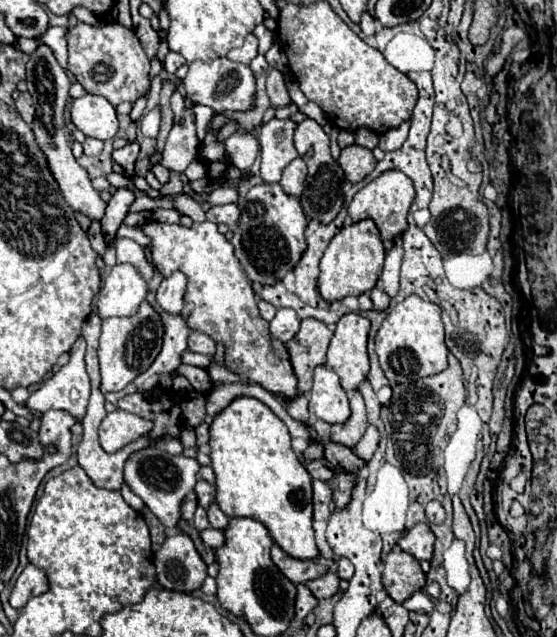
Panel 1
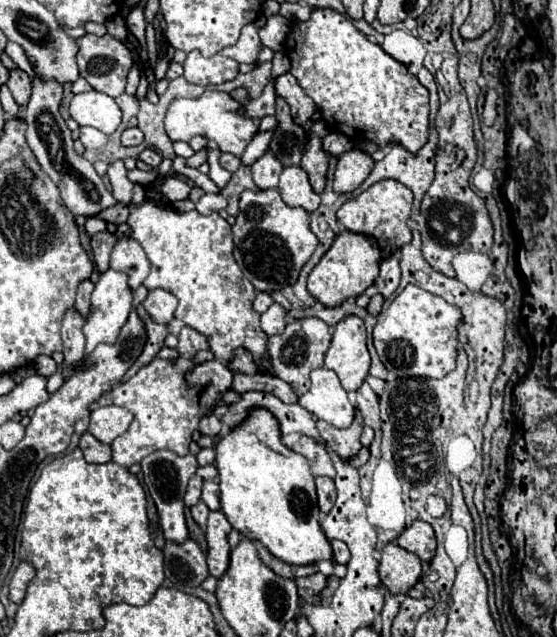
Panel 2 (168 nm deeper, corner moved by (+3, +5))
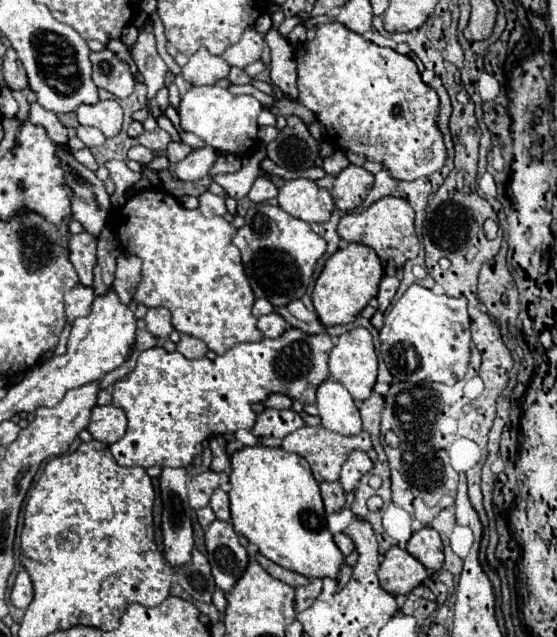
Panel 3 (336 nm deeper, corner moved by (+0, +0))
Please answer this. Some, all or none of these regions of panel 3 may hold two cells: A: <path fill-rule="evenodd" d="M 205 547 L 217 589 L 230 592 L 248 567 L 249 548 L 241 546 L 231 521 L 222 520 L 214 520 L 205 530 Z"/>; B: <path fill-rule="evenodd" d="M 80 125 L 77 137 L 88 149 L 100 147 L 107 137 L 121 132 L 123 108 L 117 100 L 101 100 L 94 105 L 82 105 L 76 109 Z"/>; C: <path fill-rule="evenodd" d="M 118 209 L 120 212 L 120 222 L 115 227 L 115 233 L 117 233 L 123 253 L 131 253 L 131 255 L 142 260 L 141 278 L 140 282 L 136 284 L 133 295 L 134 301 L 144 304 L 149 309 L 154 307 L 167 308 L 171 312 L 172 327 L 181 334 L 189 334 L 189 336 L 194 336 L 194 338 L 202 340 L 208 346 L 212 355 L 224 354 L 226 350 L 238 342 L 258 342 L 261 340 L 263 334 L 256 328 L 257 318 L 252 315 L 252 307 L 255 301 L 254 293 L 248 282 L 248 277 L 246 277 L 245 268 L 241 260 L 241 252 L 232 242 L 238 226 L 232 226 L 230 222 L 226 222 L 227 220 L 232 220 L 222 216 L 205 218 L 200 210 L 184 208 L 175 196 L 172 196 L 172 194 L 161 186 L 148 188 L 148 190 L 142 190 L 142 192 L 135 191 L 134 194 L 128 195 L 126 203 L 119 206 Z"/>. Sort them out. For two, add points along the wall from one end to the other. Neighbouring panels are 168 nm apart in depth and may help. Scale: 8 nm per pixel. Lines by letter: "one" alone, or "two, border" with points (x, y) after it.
A: one
B: two, border (80, 125), (97, 127), (106, 137)
C: one

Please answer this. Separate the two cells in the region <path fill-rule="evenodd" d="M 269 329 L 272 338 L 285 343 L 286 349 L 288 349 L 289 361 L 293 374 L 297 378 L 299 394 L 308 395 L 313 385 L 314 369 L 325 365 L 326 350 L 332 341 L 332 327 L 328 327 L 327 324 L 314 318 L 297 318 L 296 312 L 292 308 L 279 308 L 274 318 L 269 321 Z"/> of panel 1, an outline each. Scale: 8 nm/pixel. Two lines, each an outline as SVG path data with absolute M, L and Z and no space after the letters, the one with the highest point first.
M279 308L269 321L269 329L272 338L287 343L292 340L300 329L301 318L297 318L295 310L292 308Z
M305 318L301 319L296 336L285 343L299 394L308 395L313 385L314 369L325 365L326 350L331 341L332 327L314 318Z

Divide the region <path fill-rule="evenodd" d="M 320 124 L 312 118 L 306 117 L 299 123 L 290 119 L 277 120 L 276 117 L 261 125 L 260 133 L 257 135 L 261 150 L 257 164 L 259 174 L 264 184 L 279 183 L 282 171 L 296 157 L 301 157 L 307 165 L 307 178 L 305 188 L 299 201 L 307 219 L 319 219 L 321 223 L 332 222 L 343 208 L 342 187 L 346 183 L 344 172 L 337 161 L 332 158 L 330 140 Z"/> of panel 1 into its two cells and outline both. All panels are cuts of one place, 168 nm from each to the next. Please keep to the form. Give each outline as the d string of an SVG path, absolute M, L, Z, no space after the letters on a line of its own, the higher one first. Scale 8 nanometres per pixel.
M276 117L261 125L257 135L261 145L257 164L264 184L279 183L284 168L299 157L293 141L296 125L293 120L277 120Z
M312 118L301 119L293 130L294 147L298 151L299 157L307 165L307 178L305 188L299 201L307 219L319 219L321 223L332 222L343 208L342 187L346 183L344 172L337 161L332 158L330 150L330 140L320 124Z

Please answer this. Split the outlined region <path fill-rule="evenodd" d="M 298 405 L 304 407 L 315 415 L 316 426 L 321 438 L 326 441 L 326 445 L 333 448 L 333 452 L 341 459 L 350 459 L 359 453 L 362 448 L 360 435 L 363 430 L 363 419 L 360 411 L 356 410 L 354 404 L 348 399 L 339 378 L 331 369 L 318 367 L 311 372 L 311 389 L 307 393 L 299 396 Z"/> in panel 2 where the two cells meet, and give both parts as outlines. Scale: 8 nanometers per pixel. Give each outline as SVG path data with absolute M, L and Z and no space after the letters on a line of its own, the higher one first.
M325 367L312 369L311 389L299 396L298 405L315 415L316 419L338 428L349 427L356 410L337 374Z
M355 410L354 419L347 428L333 427L323 420L316 421L321 438L326 441L327 446L333 448L333 452L337 453L341 459L354 457L362 448L360 435L362 435L364 425L359 412Z

